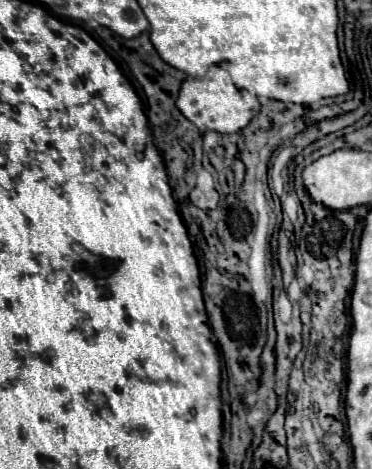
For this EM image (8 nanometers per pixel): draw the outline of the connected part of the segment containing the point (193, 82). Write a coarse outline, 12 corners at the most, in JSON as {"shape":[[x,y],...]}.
{"shape":[[219,65],[187,79],[179,111],[195,125],[237,133],[259,99]]}

